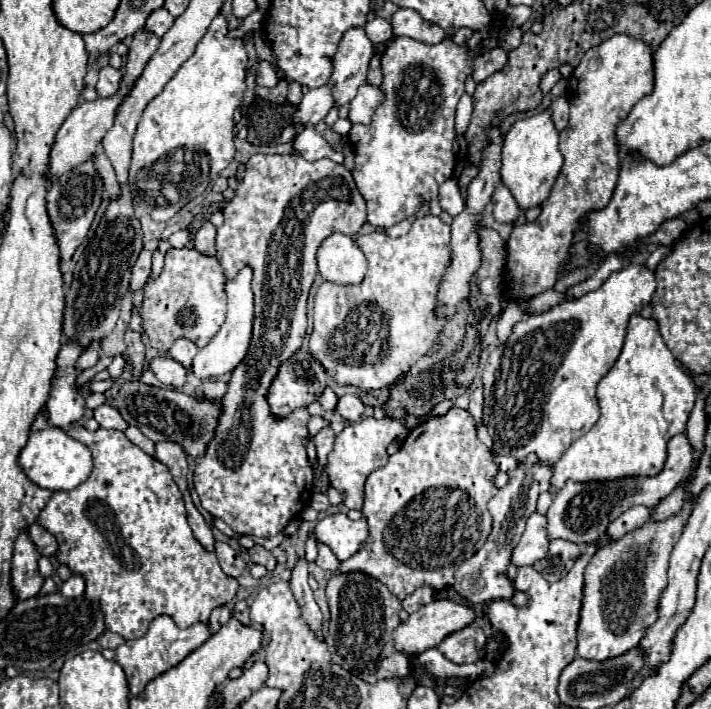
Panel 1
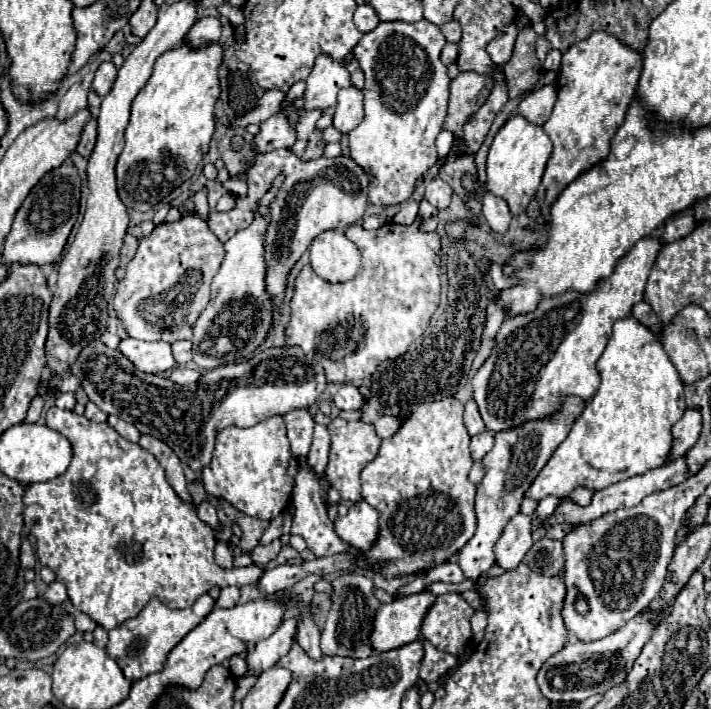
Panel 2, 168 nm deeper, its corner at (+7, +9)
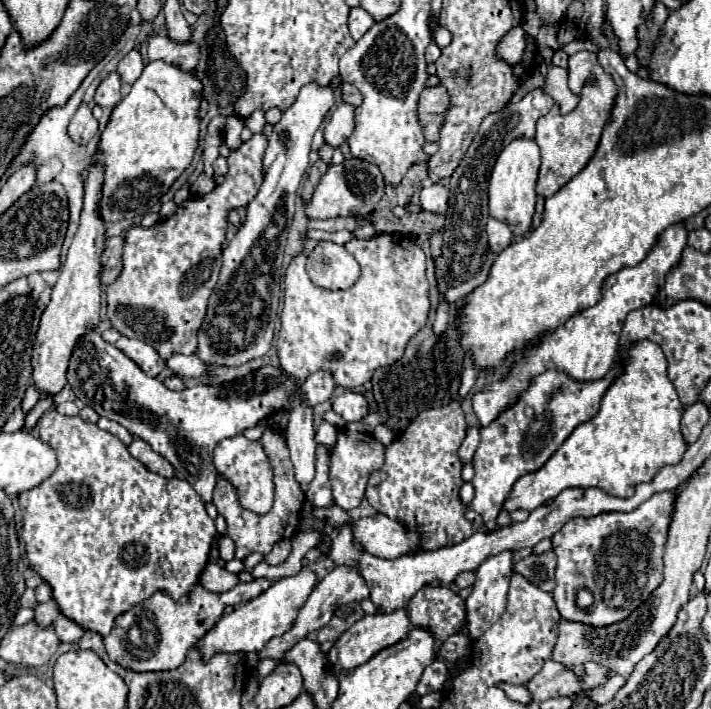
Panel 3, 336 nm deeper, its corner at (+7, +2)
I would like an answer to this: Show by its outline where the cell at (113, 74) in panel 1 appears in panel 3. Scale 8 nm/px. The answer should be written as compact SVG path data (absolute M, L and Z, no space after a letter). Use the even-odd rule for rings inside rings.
M112 71L106 79L102 79L102 83L96 89L94 101L96 105L100 105L102 109L112 109L120 103L122 99L122 83L120 83L120 75L116 71Z

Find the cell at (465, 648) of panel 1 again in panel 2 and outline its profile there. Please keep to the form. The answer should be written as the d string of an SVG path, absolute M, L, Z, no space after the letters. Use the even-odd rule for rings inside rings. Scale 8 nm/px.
M440 594L426 612L420 634L438 650L460 654L472 636L472 614L474 608L462 598L462 594Z

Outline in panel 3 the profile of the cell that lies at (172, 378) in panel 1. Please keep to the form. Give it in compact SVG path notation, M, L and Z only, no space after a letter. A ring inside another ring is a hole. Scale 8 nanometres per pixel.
M120 337L114 343L124 355L128 355L146 375L150 377L158 377L164 369L166 369L166 361L156 353L156 349L152 349L152 345L138 341L138 339L128 339L128 337Z

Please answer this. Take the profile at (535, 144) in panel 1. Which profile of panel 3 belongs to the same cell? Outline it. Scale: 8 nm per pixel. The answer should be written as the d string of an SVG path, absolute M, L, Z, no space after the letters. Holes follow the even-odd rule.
M516 139L508 143L496 159L496 165L490 175L488 183L488 197L490 197L490 215L498 221L504 221L512 227L516 237L522 237L530 231L534 203L536 203L536 181L540 169L540 147L534 139Z

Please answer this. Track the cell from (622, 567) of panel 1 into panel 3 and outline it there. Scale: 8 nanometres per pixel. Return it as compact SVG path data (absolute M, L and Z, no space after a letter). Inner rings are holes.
M676 491L654 493L648 501L644 501L638 509L630 513L602 513L590 519L576 517L568 521L554 537L554 553L558 559L556 565L556 589L552 591L556 607L566 621L580 621L592 627L614 625L616 621L624 621L632 611L636 611L654 589L662 583L662 555L664 541L668 539L668 525L672 523L672 501L676 501ZM580 593L588 593L592 597L590 605L578 601Z

